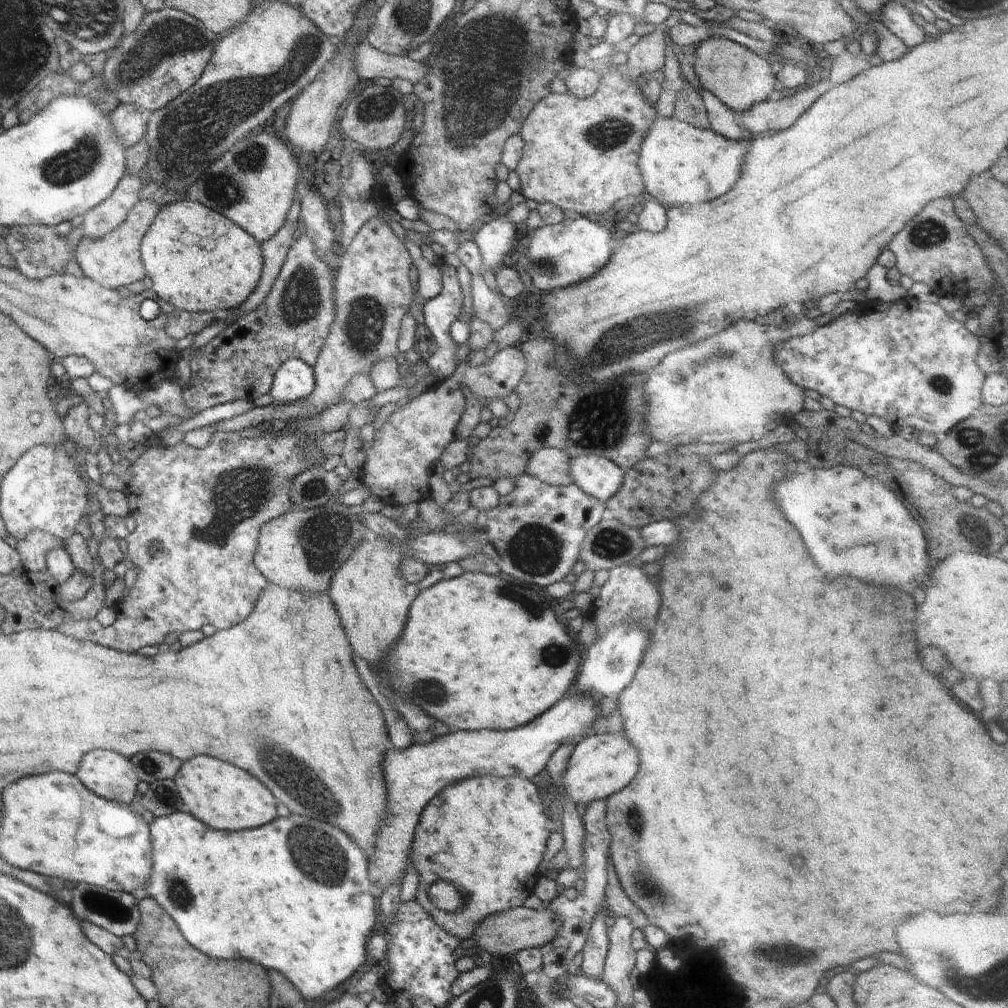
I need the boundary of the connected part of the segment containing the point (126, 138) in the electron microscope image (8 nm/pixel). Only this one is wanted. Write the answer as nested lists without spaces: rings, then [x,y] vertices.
[[[118,105],[111,112],[111,120],[113,121],[114,132],[117,132],[122,146],[126,150],[136,146],[143,140],[143,136],[147,131],[146,115],[136,112],[132,106]]]

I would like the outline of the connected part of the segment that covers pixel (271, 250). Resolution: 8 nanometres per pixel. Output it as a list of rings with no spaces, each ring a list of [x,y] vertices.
[[[296,186],[296,196],[294,196],[294,200],[290,204],[286,222],[282,224],[282,228],[270,240],[261,244],[263,258],[261,277],[254,292],[246,298],[246,302],[242,302],[238,307],[239,316],[254,312],[266,300],[266,295],[270,292],[274,280],[278,278],[278,273],[286,260],[290,246],[295,242],[294,232],[301,227],[302,221],[300,218],[301,200],[298,200]]]

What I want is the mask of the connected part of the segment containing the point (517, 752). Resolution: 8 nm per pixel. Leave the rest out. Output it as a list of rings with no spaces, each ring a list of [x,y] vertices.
[[[591,694],[563,696],[552,708],[524,726],[504,732],[452,732],[428,744],[410,745],[406,750],[388,752],[384,756],[384,780],[388,786],[388,818],[374,842],[374,852],[367,857],[368,880],[374,898],[380,898],[386,888],[402,883],[411,866],[414,833],[426,804],[438,796],[438,791],[472,776],[521,776],[530,780],[546,767],[552,753],[562,744],[577,743],[594,730],[594,718],[602,715],[600,697]]]

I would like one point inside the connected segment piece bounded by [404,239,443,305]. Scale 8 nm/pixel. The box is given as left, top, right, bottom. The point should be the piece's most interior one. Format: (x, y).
(430, 278)

